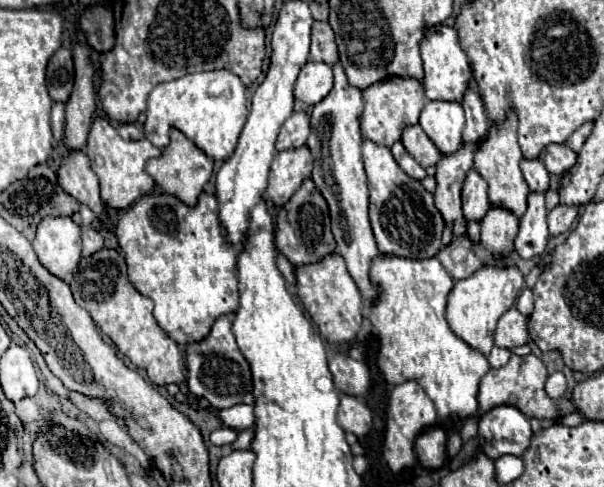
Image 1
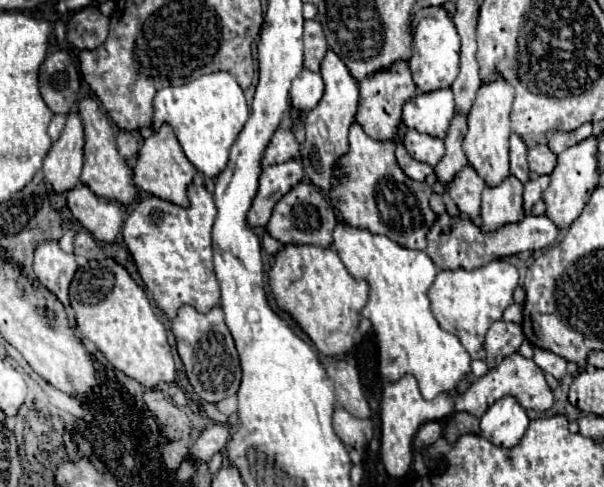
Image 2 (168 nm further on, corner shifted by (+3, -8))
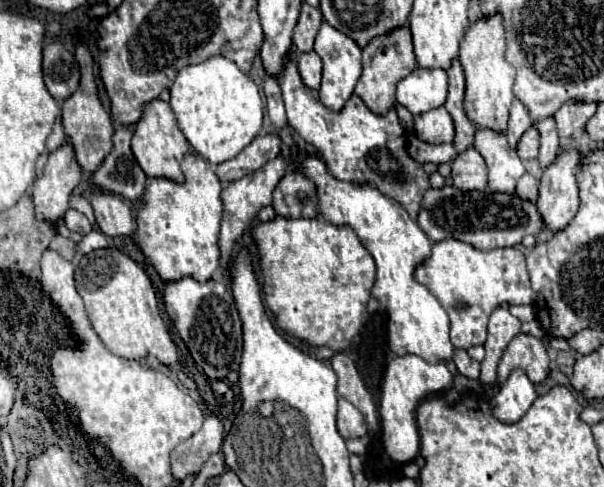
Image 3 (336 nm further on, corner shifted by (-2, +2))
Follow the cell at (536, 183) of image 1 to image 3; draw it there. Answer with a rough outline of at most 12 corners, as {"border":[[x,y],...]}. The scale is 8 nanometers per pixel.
{"border":[[520,99],[510,107],[506,137],[510,147],[532,127],[528,109]]}

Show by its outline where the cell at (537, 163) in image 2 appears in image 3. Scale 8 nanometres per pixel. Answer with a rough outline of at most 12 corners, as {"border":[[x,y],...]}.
{"border":[[530,127],[518,141],[520,159],[538,157],[538,131]]}

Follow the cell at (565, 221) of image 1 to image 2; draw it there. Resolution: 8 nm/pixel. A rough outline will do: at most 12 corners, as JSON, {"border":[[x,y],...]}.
{"border":[[465,215],[437,217],[425,253],[439,269],[473,271],[555,243],[531,215],[495,233]]}

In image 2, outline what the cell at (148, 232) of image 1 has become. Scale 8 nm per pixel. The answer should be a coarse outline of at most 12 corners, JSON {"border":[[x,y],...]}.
{"border":[[147,197],[123,223],[167,319],[221,303],[211,253],[217,209]]}

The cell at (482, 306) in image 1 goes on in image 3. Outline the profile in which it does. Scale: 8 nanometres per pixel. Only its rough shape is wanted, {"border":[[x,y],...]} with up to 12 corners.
{"border":[[432,243],[414,279],[460,349],[500,303],[536,301],[524,255]]}

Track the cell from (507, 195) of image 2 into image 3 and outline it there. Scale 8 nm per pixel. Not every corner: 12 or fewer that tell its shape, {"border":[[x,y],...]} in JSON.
{"border":[[476,129],[474,147],[494,193],[514,193],[524,165],[494,129]]}

